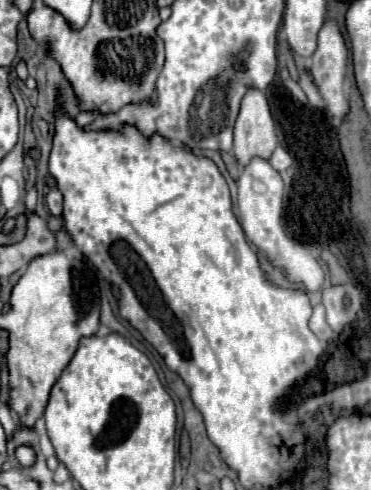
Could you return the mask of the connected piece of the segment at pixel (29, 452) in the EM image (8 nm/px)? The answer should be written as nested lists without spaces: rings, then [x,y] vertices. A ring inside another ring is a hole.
[[[17,446],[15,458],[19,460],[19,464],[21,464],[23,468],[33,466],[33,464],[35,464],[35,450],[33,450],[31,446]]]

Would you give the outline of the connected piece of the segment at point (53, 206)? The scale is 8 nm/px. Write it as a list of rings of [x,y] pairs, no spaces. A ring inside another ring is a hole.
[[[57,188],[49,190],[49,194],[47,194],[47,206],[49,206],[49,212],[53,216],[61,216],[61,212],[63,212],[63,194]]]

